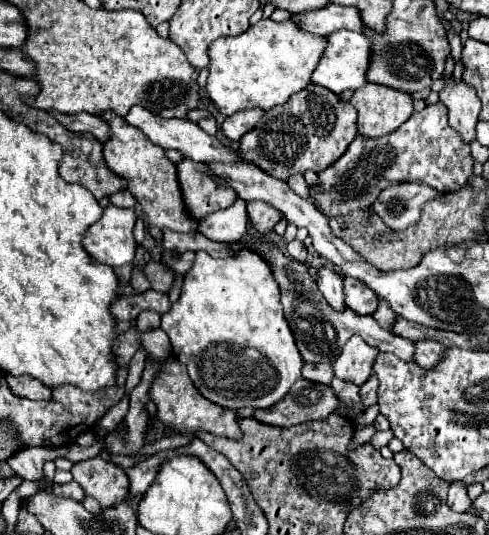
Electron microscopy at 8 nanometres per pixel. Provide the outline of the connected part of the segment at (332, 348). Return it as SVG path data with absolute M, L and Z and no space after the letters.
M166 230L164 232L164 248L166 250L178 250L178 254L182 254L186 250L194 250L194 252L204 250L212 256L238 256L242 250L256 250L260 256L264 256L268 266L274 272L274 278L276 278L278 286L280 286L280 298L282 298L286 320L288 320L288 324L294 332L298 350L300 350L302 358L306 362L314 362L314 364L334 362L334 358L338 358L342 346L346 344L346 340L352 334L362 336L366 342L370 342L372 346L378 346L382 352L392 352L392 354L400 356L404 362L408 362L408 360L414 362L414 342L404 340L400 336L394 336L394 334L382 330L372 316L354 314L354 310L350 310L350 308L346 308L342 312L334 310L322 298L322 294L316 286L316 280L308 274L308 264L302 264L302 262L286 256L274 242L270 242L266 238L256 238L256 240L248 238L248 240L242 240L238 244L220 244L220 242L214 242L214 240L206 238L204 234L178 234L178 232Z

